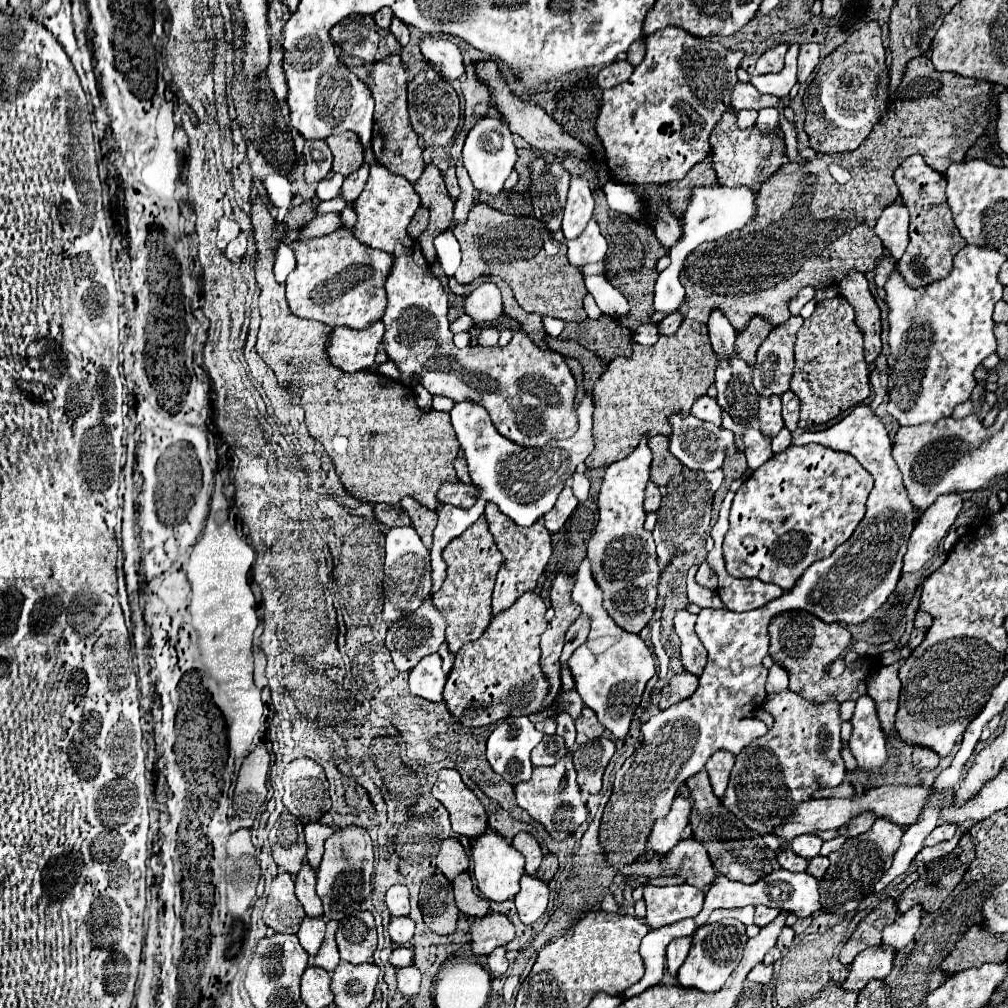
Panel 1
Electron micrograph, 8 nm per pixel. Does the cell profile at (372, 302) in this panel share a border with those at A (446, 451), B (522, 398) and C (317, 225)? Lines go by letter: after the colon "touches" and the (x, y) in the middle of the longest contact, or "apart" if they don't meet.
A: touches (301, 316)
B: touches (388, 271)
C: touches (322, 235)

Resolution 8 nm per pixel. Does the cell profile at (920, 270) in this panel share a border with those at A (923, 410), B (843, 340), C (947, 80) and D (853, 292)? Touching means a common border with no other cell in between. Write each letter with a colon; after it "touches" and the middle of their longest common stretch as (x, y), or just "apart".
A: touches (933, 280)
B: apart
C: touches (904, 160)
D: apart

